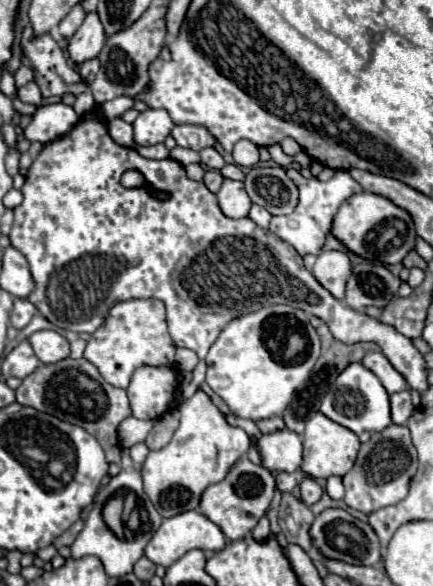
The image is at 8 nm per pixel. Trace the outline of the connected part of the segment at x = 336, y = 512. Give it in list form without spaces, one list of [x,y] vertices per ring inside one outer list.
[[[336,507],[316,515],[316,519],[310,525],[310,539],[314,549],[326,559],[344,561],[350,565],[368,565],[368,567],[376,567],[382,559],[382,545],[374,529],[368,523],[350,515],[346,509]]]

